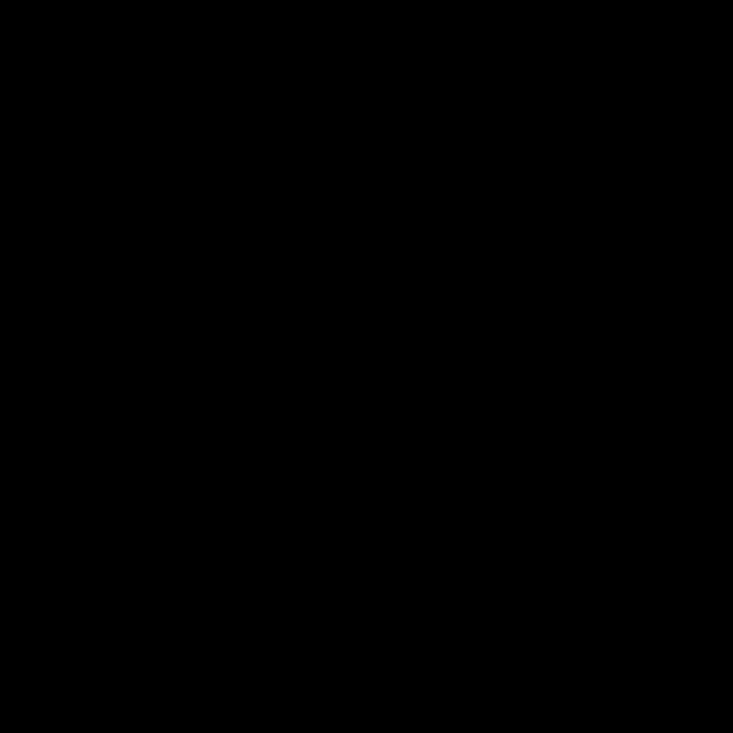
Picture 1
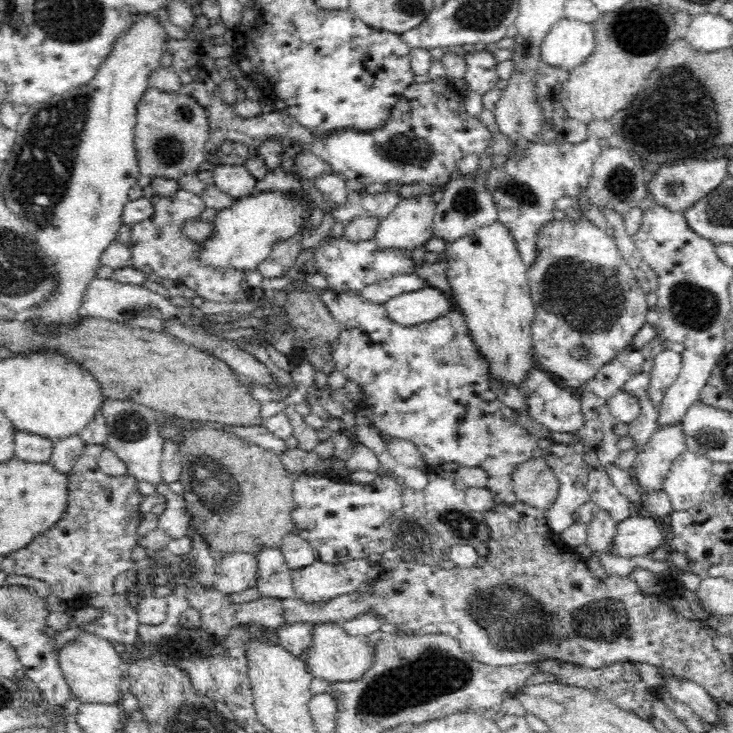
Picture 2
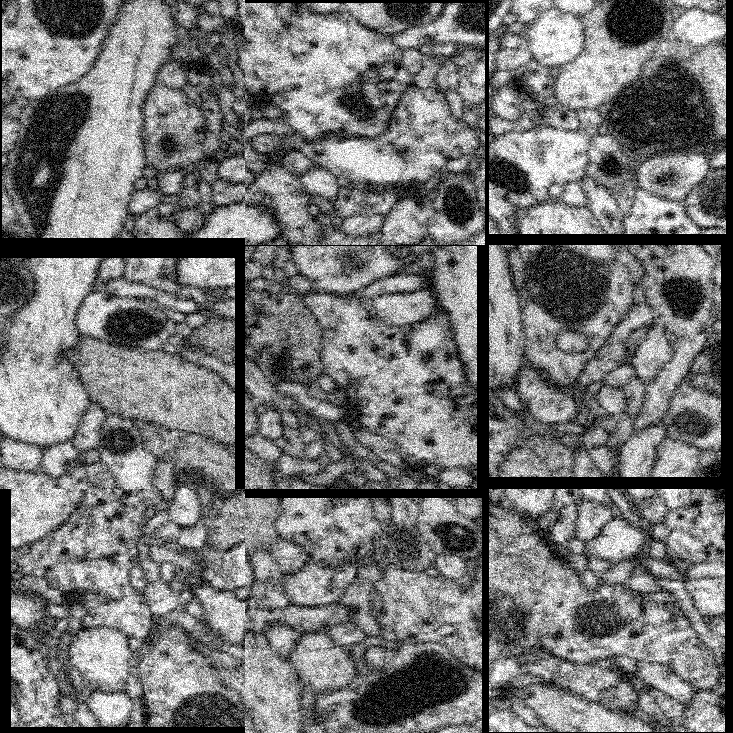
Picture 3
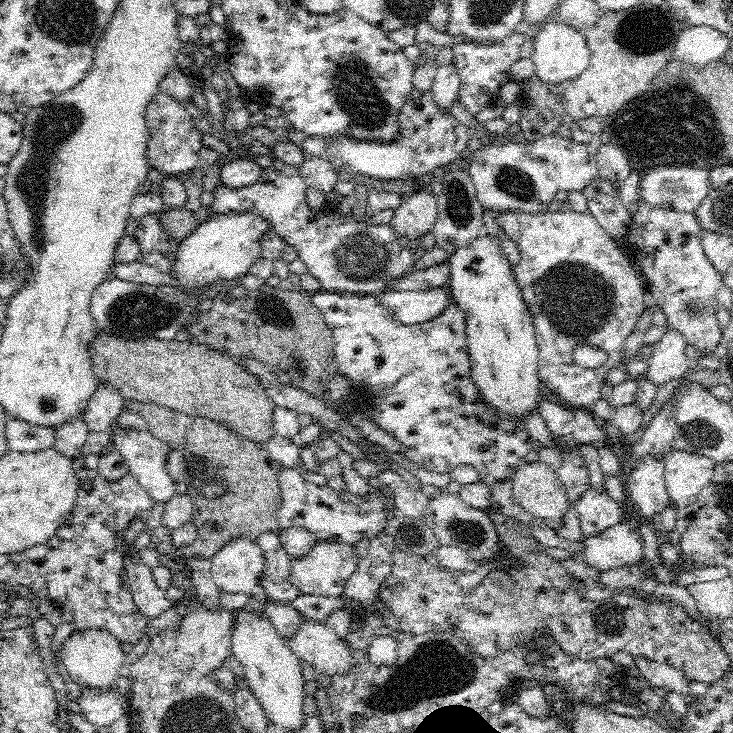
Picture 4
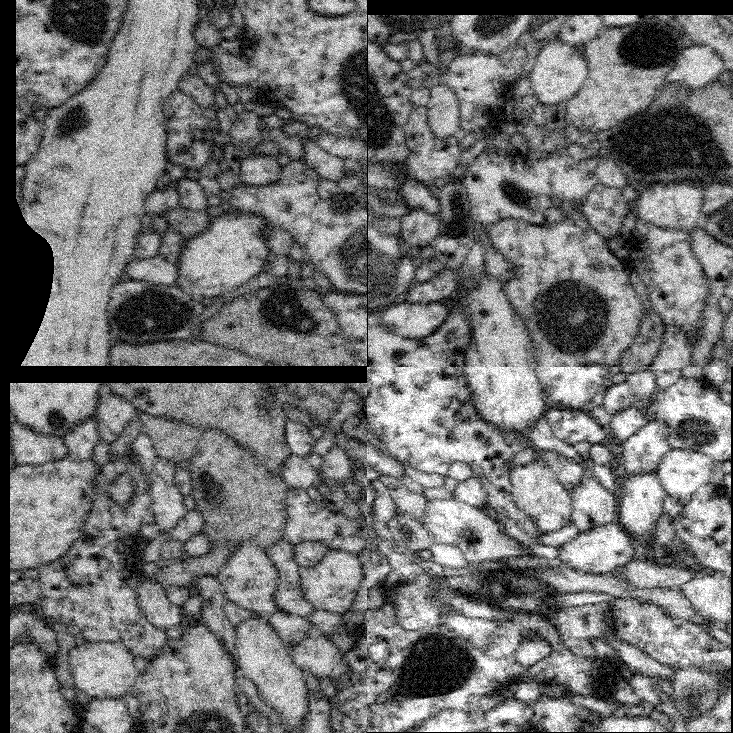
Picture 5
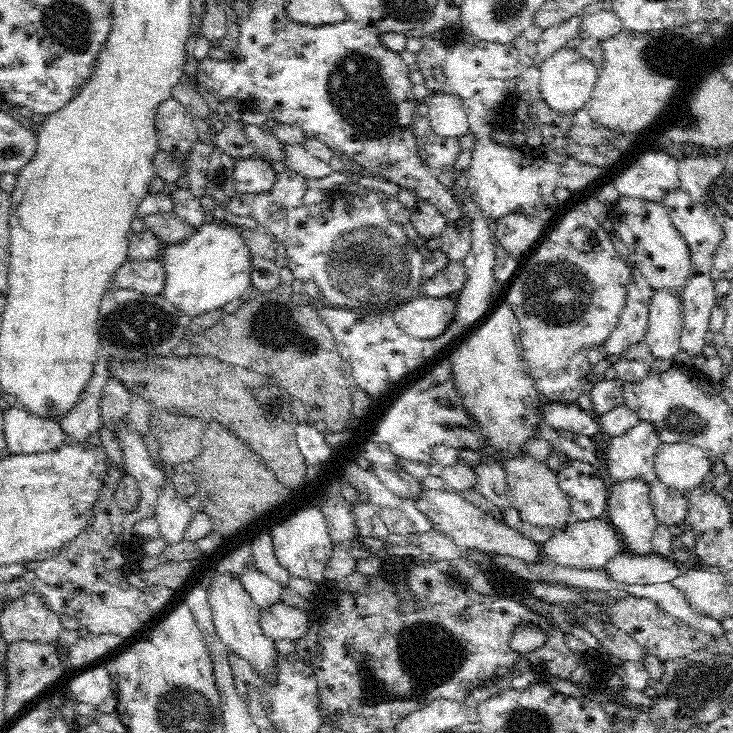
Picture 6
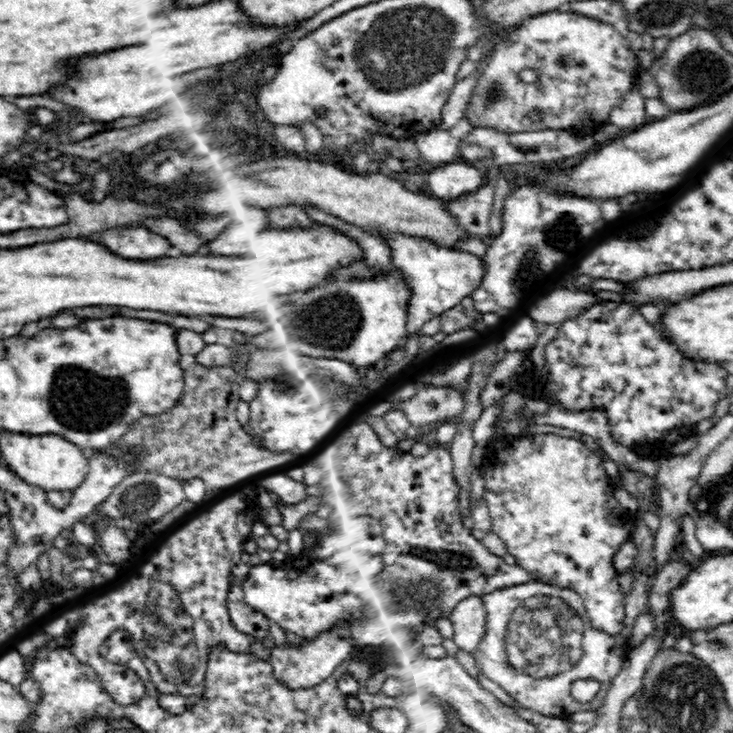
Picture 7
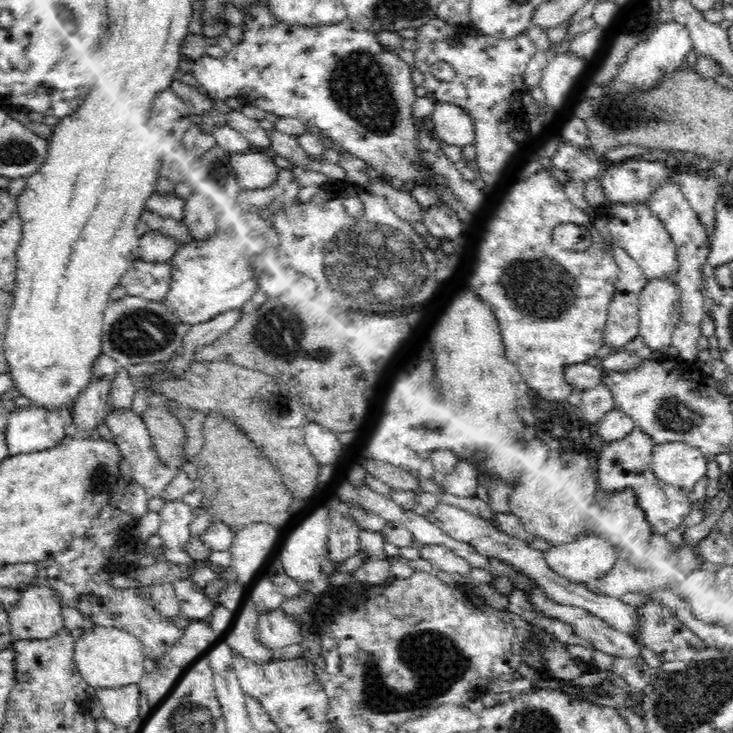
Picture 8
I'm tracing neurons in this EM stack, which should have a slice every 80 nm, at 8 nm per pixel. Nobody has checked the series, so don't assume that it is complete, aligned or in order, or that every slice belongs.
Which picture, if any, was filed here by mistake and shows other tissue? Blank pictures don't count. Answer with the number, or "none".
7

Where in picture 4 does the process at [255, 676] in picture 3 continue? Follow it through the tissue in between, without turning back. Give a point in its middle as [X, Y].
[274, 674]

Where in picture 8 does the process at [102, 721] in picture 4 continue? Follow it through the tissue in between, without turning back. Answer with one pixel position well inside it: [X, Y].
[121, 704]

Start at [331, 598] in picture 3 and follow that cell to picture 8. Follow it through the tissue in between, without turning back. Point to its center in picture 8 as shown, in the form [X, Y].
[304, 557]

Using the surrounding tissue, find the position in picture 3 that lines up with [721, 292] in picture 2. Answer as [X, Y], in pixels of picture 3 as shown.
[708, 279]

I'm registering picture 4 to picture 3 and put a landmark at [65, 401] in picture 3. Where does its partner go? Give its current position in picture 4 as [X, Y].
[75, 388]

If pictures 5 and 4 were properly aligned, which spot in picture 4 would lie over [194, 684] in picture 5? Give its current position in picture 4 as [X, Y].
[184, 668]

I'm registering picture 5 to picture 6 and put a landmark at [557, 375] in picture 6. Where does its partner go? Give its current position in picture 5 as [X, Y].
[566, 384]

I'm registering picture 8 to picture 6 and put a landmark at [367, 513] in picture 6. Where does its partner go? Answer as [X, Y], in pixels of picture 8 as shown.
[373, 525]

